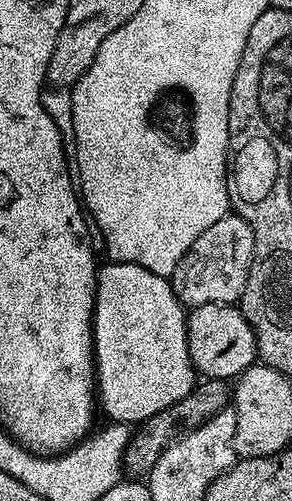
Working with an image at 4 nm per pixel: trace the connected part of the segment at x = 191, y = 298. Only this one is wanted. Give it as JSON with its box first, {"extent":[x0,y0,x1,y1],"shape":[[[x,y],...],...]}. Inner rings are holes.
{"extent":[169,214,253,308],"shape":[[[228,214],[220,218],[220,222],[208,226],[208,230],[192,242],[188,254],[184,254],[169,282],[180,303],[190,308],[205,304],[234,304],[242,299],[253,257],[252,226],[244,218]]]}

